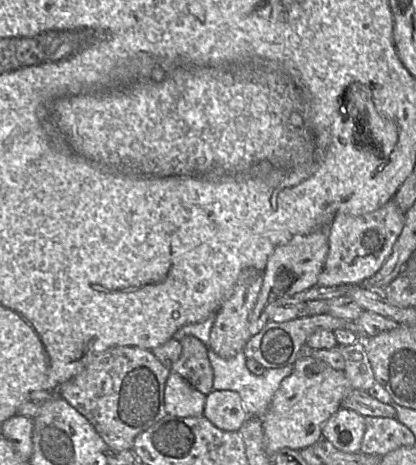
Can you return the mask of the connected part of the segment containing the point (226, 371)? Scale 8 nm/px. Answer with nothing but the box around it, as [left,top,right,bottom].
[208,349,293,417]

